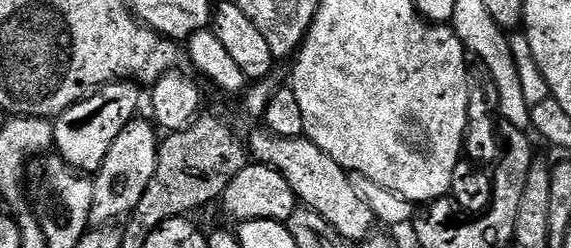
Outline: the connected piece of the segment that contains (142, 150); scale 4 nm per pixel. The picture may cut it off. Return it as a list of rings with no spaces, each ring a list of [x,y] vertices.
[[[117,141],[107,155],[101,168],[96,170],[93,181],[93,212],[91,221],[94,226],[105,225],[116,217],[128,218],[144,198],[149,184],[157,170],[158,142],[153,141]]]

